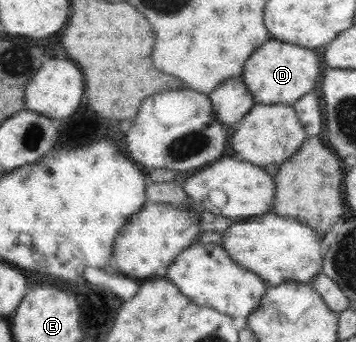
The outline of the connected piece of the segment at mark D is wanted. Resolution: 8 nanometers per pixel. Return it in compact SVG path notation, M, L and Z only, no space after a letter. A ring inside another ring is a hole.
M270 39L255 49L244 62L240 77L246 84L255 104L293 106L298 99L314 90L320 79L320 73L322 73L322 61L312 49Z

